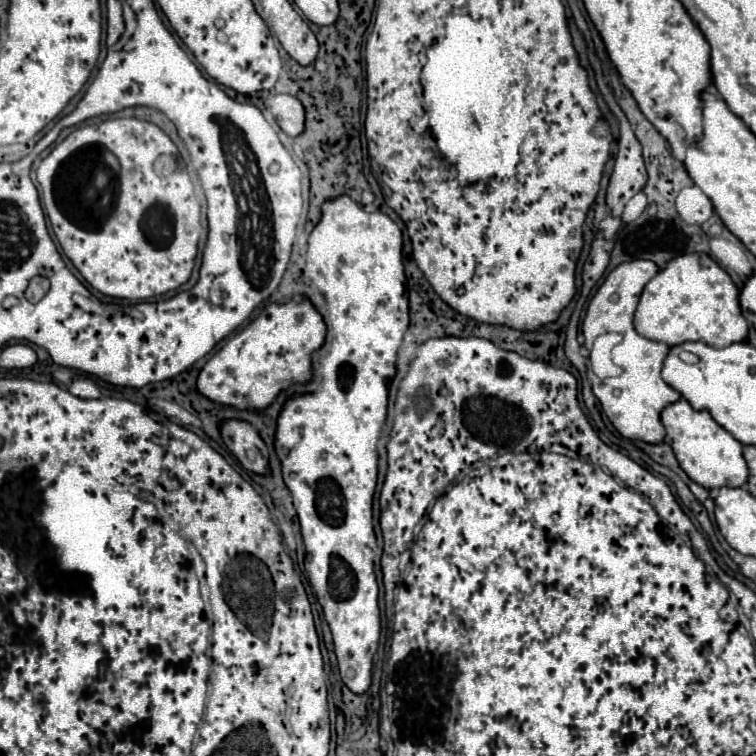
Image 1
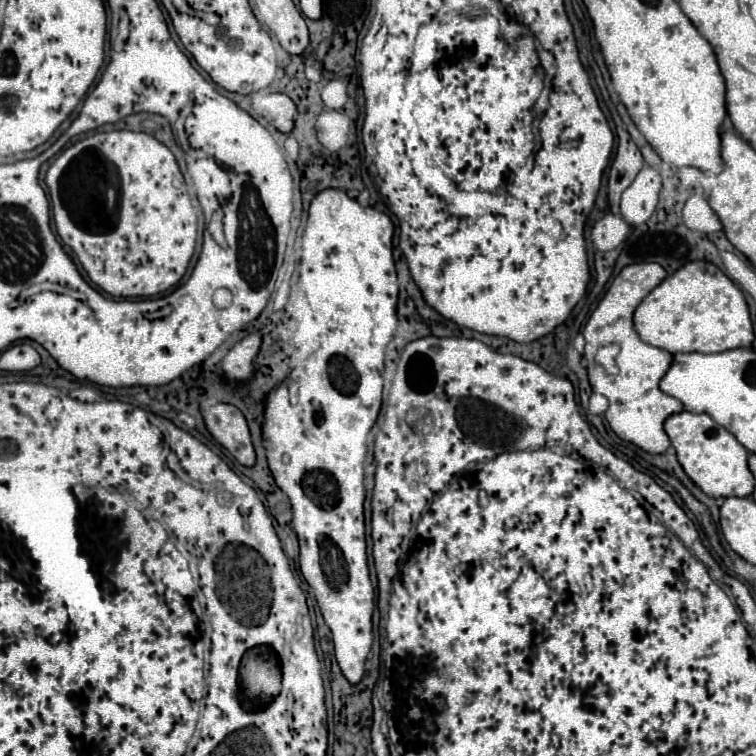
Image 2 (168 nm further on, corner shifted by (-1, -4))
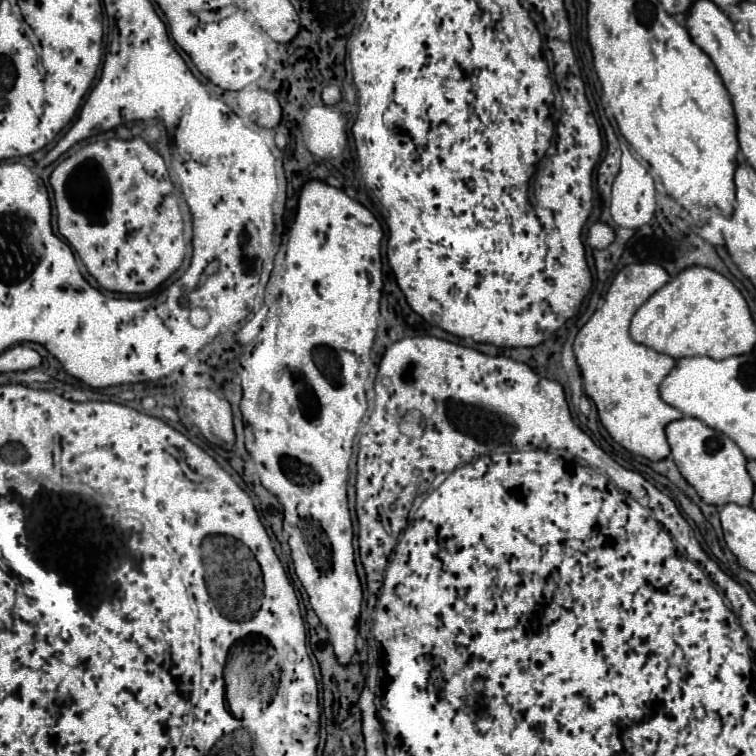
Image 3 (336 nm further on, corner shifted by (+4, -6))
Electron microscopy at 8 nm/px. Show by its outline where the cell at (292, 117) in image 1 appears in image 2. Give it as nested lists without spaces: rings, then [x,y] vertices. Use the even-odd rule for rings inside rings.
[[[253,93],[253,109],[257,115],[265,117],[269,125],[273,125],[281,133],[291,133],[295,125],[297,107],[291,97],[283,93]]]

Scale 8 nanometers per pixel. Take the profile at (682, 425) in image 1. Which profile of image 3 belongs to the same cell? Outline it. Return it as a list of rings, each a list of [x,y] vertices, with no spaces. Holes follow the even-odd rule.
[[[698,419],[672,421],[666,427],[666,437],[680,473],[698,491],[704,503],[750,505],[754,495],[754,483],[746,471],[746,457],[734,441],[724,437],[720,431],[712,431]]]

